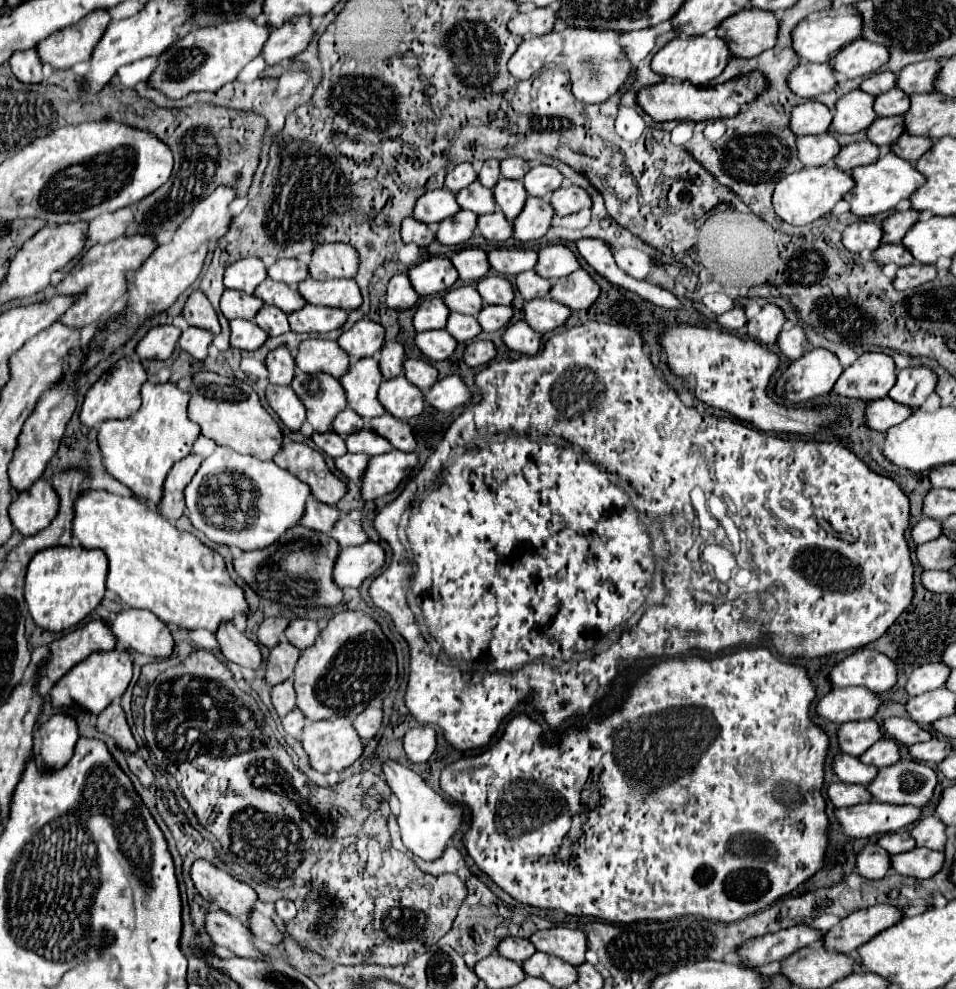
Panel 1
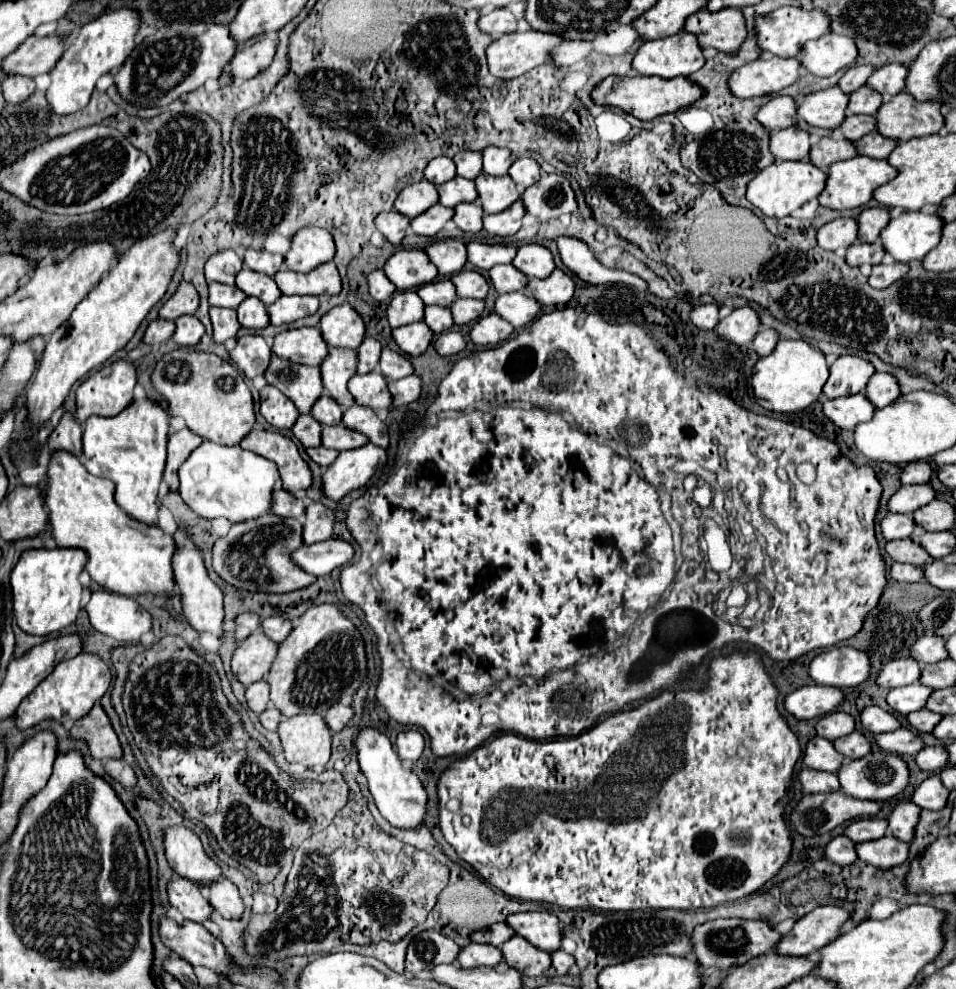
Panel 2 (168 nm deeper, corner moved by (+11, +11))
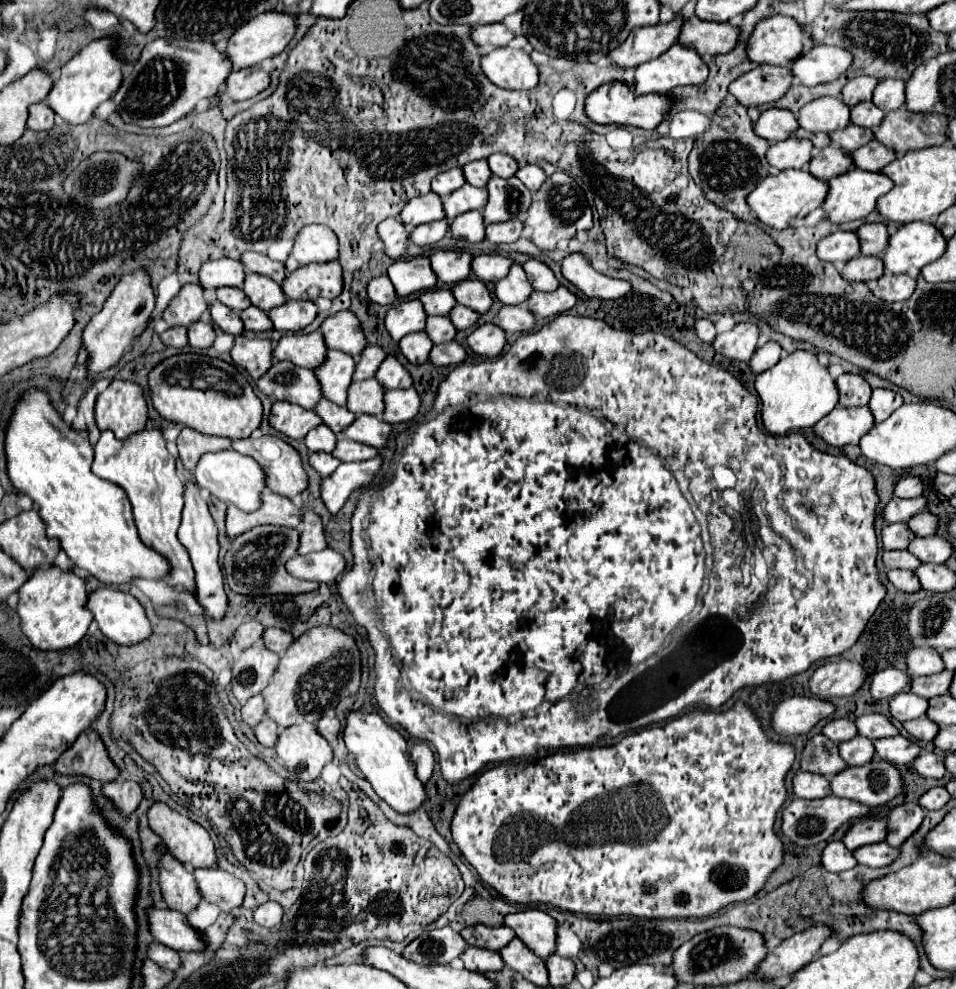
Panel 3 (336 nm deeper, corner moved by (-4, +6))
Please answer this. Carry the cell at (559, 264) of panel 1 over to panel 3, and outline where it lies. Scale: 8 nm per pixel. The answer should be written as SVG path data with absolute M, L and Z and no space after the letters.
M530 259L524 263L524 271L536 291L554 291L560 285L554 271L544 261Z

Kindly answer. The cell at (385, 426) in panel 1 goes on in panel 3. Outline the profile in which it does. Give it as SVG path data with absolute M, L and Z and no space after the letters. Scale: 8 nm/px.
M358 415L354 423L344 431L344 435L358 443L368 443L372 447L386 447L392 433L392 425L386 423L382 417L372 415Z

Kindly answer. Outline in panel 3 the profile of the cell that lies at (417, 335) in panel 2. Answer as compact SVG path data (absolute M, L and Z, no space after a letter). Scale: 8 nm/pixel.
M424 331L422 333L410 333L410 335L402 337L402 341L400 341L400 351L404 353L404 357L412 365L426 363L432 347L434 347L434 343L432 343L432 339L428 339L428 335L424 335Z

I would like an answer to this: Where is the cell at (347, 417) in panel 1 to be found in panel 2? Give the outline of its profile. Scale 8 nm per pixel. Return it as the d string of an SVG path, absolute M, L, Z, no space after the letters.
M321 394L317 398L317 402L311 408L311 416L321 424L321 426L335 426L341 422L341 406L337 406L337 402L333 402L333 398L329 398L329 394Z

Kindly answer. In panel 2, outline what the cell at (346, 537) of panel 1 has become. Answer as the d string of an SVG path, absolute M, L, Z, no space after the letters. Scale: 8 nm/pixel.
M317 502L309 504L305 508L303 542L315 544L315 542L331 538L331 534L333 534L333 510Z

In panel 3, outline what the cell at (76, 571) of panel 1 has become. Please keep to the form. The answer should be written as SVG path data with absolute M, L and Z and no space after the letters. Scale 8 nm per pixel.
M60 567L36 569L32 577L20 587L20 601L16 613L22 621L24 635L32 641L36 649L58 651L74 647L92 623L92 613L86 607L88 591L84 579L74 575L74 571L64 571Z

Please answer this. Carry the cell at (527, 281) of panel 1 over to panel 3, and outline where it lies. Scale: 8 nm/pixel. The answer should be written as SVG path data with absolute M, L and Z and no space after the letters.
M514 263L510 273L496 283L494 293L504 305L524 305L532 293L532 283L528 283L522 265Z

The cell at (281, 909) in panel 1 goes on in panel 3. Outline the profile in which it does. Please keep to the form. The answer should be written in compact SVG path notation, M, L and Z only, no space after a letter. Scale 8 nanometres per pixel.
M268 901L264 905L260 905L256 911L254 911L254 919L256 923L260 923L262 927L276 927L282 923L282 915L284 915L284 909L280 903L276 901Z

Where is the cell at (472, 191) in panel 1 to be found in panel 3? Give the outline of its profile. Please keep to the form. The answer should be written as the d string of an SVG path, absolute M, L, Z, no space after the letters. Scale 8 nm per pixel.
M464 183L452 195L444 197L444 211L446 211L448 219L456 219L456 215L462 215L472 209L482 211L486 201L488 201L488 191L476 189L470 183Z

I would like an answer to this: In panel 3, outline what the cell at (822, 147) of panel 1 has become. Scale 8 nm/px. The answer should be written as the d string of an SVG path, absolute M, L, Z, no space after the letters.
M790 137L786 141L778 141L768 149L768 163L776 169L802 169L812 159L812 141Z

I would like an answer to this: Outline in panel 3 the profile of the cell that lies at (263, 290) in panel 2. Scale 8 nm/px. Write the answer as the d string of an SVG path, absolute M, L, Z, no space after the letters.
M256 273L246 275L244 293L250 297L252 305L260 307L262 311L270 311L278 305L284 305L288 301L288 297L284 297L282 291L284 289L268 277L262 277L262 275L256 275Z

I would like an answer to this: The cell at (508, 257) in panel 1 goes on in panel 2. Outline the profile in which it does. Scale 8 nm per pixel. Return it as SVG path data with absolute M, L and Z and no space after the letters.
M471 242L467 244L467 260L471 266L479 270L491 270L497 264L509 264L515 258L515 246L501 246L501 244L481 244Z

